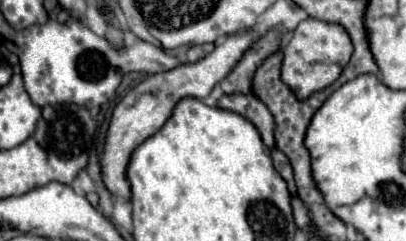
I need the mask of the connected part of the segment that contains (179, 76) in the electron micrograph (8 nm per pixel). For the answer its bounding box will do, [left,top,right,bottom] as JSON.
[101,31,257,197]

